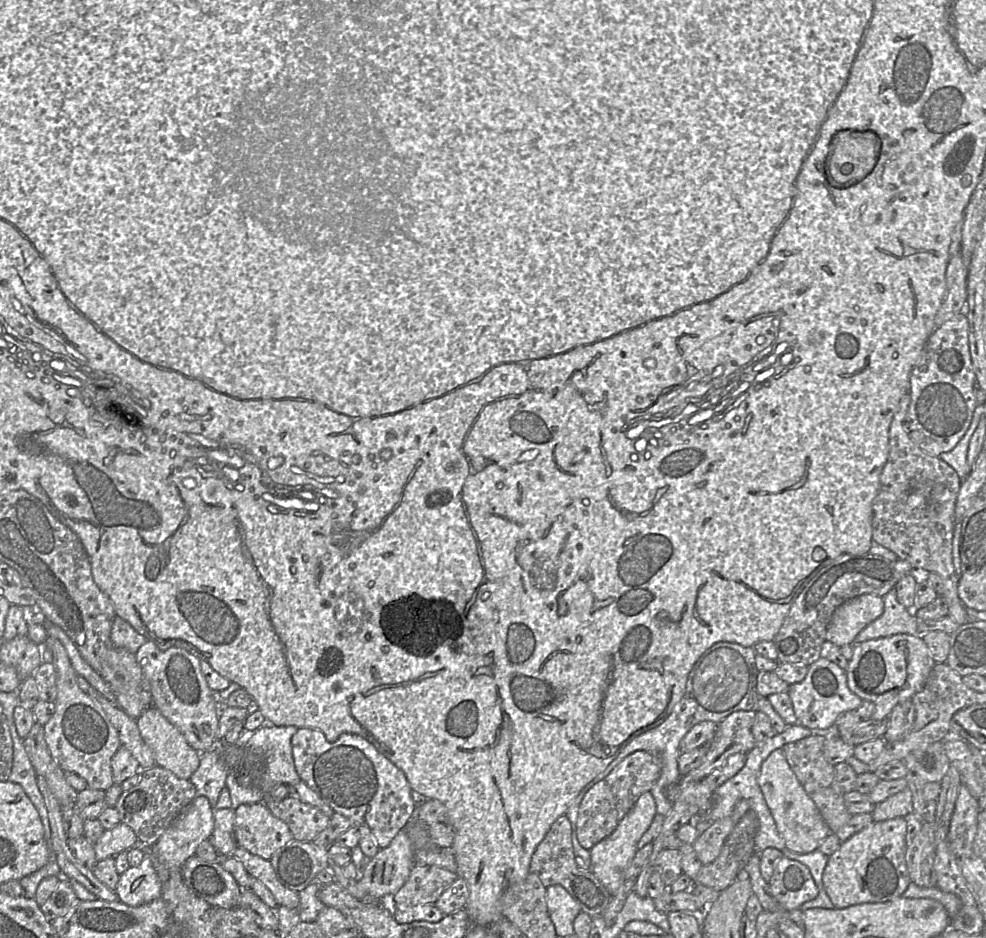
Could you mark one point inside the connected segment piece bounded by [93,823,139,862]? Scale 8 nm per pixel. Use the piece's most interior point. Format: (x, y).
(120, 838)

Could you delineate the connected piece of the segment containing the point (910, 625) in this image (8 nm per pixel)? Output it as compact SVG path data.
M894 588L883 596L883 600L884 611L882 615L867 625L856 636L854 643L860 644L867 640L896 634L923 635L919 633L917 619L913 611L899 603Z

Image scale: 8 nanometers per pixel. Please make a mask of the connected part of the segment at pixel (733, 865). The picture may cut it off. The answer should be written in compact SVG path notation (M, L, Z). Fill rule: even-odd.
M749 809L727 837L715 861L702 866L693 885L701 884L718 892L729 887L755 853L758 829L758 817Z

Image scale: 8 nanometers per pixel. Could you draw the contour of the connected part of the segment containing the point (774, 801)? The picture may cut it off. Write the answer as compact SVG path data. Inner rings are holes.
M776 749L763 761L758 785L773 816L776 828L786 848L794 853L807 854L818 850L831 833L813 800L805 792L791 770L782 749Z

